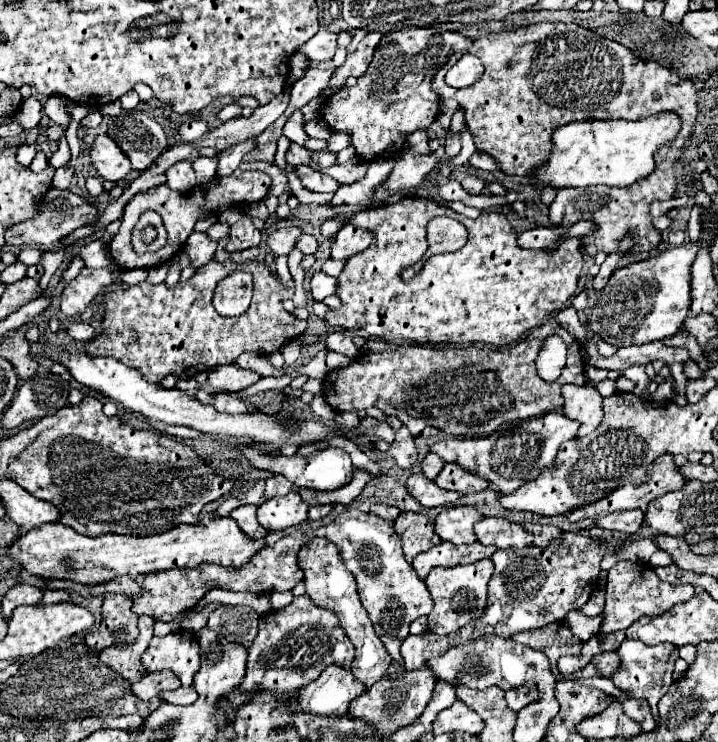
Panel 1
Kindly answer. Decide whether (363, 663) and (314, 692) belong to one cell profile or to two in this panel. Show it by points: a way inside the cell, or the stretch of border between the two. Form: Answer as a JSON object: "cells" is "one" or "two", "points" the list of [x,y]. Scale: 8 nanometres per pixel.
{"cells":"two","points":[[350,669],[351,673],[353,674],[353,677],[365,686],[365,690]]}

